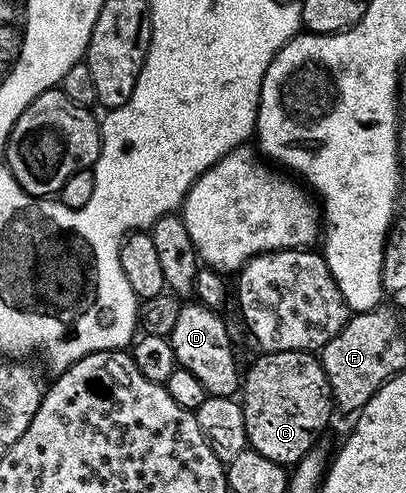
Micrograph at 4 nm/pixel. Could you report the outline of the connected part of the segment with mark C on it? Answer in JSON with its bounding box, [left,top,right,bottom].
[241,352,333,466]

